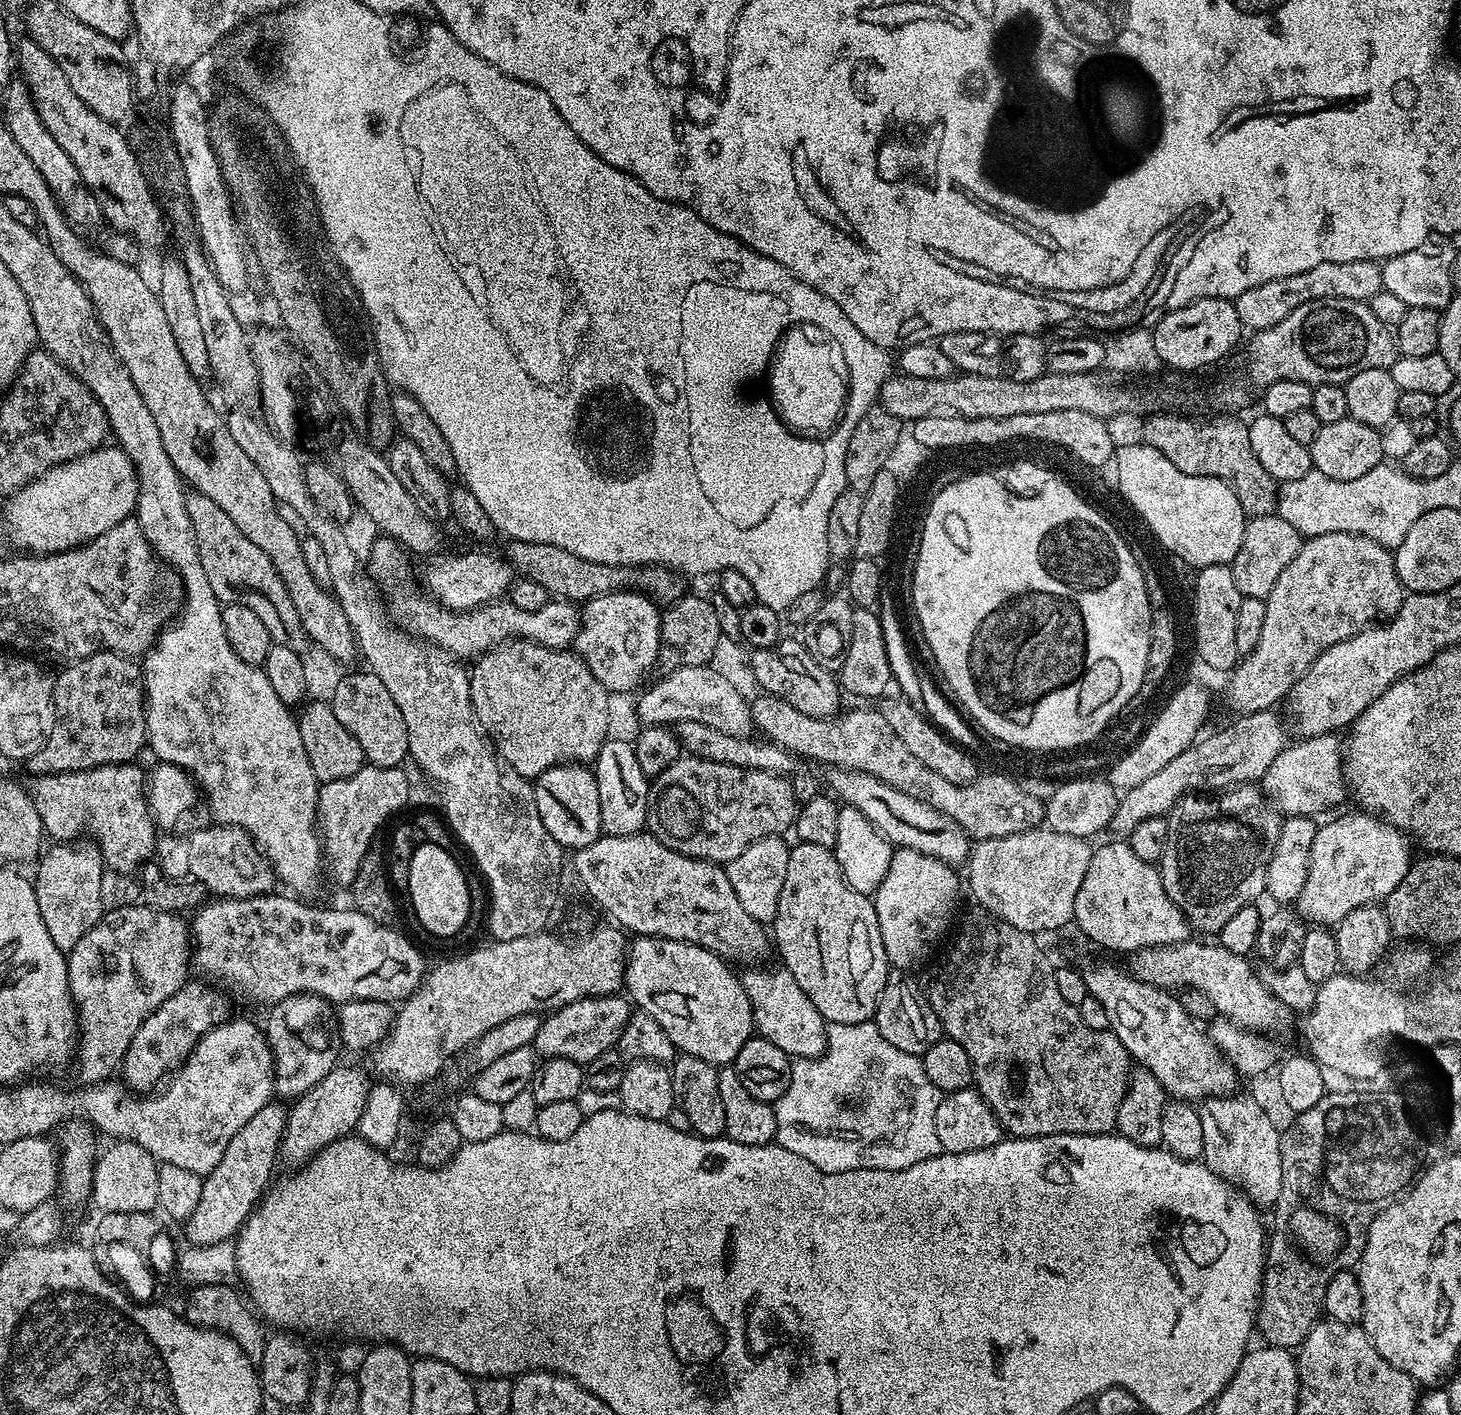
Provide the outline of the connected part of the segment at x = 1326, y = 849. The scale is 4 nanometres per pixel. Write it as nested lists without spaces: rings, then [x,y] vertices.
[[[1355,811],[1334,817],[1332,821],[1317,827],[1314,834],[1306,882],[1302,882],[1302,894],[1294,902],[1295,911],[1309,925],[1335,926],[1339,920],[1346,918],[1346,914],[1350,914],[1350,910],[1358,910],[1358,906],[1380,904],[1387,896],[1394,894],[1398,882],[1406,878],[1408,869],[1414,863],[1414,844],[1405,833],[1379,816],[1373,816],[1371,812]]]

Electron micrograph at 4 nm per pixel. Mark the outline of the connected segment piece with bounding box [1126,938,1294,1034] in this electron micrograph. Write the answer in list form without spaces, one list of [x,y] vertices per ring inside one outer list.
[[[1189,938],[1177,944],[1143,948],[1131,953],[1129,960],[1132,961],[1126,964],[1127,971],[1142,982],[1169,990],[1202,990],[1202,994],[1214,1002],[1217,1013],[1223,1019],[1234,1022],[1248,1032],[1276,1034],[1272,1032],[1290,1027],[1294,1019],[1293,1011],[1270,992],[1257,969],[1252,969],[1245,957],[1232,954],[1219,943],[1199,944],[1195,938]]]

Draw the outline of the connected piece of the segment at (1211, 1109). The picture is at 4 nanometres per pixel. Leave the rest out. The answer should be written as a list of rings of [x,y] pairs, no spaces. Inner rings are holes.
[[[1229,1094],[1199,1101],[1202,1118],[1202,1162],[1214,1174],[1240,1189],[1257,1206],[1275,1205],[1282,1190],[1281,1129],[1252,1096]]]

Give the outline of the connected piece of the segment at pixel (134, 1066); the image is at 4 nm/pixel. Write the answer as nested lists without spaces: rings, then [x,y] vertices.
[[[199,983],[185,984],[178,990],[178,994],[166,998],[166,1002],[162,1002],[162,1006],[158,1006],[158,1010],[154,1010],[154,1014],[150,1014],[142,1026],[138,1026],[138,1034],[134,1034],[130,1050],[126,1050],[122,1061],[122,1080],[131,1091],[148,1094],[159,1089],[162,1082],[182,1067],[200,1039],[210,1029],[229,1019],[229,997],[207,983]]]

